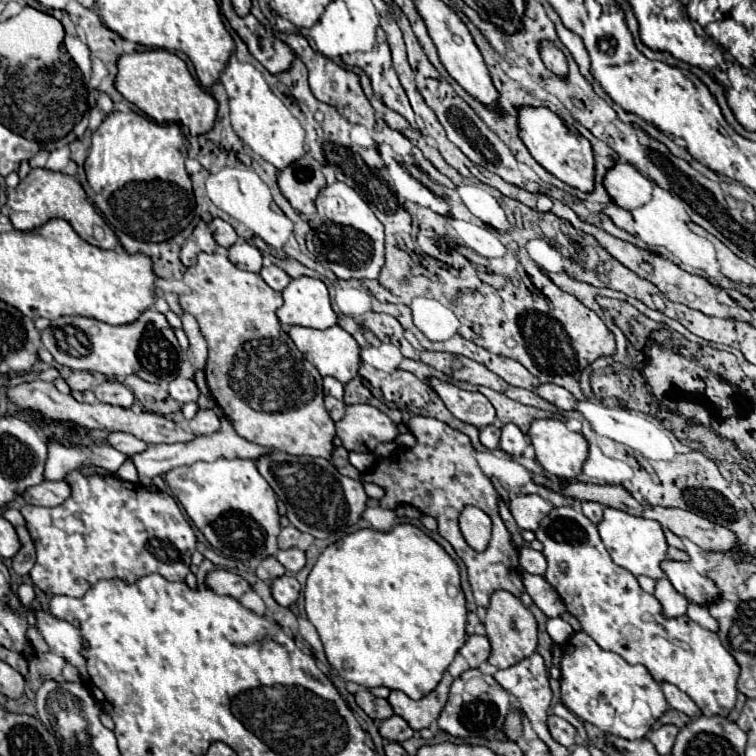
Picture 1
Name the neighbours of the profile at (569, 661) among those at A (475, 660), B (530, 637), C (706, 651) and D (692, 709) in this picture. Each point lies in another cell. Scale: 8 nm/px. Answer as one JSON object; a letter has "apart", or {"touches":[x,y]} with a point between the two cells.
{"A":"apart","B":"apart","C":{"touches":[621,656]},"D":{"touches":[664,696]}}

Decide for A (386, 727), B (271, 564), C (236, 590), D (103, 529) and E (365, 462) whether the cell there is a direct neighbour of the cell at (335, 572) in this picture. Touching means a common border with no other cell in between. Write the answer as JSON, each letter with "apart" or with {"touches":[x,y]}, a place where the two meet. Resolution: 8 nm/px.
{"A":"apart","B":"apart","C":"apart","D":"apart","E":"apart"}

